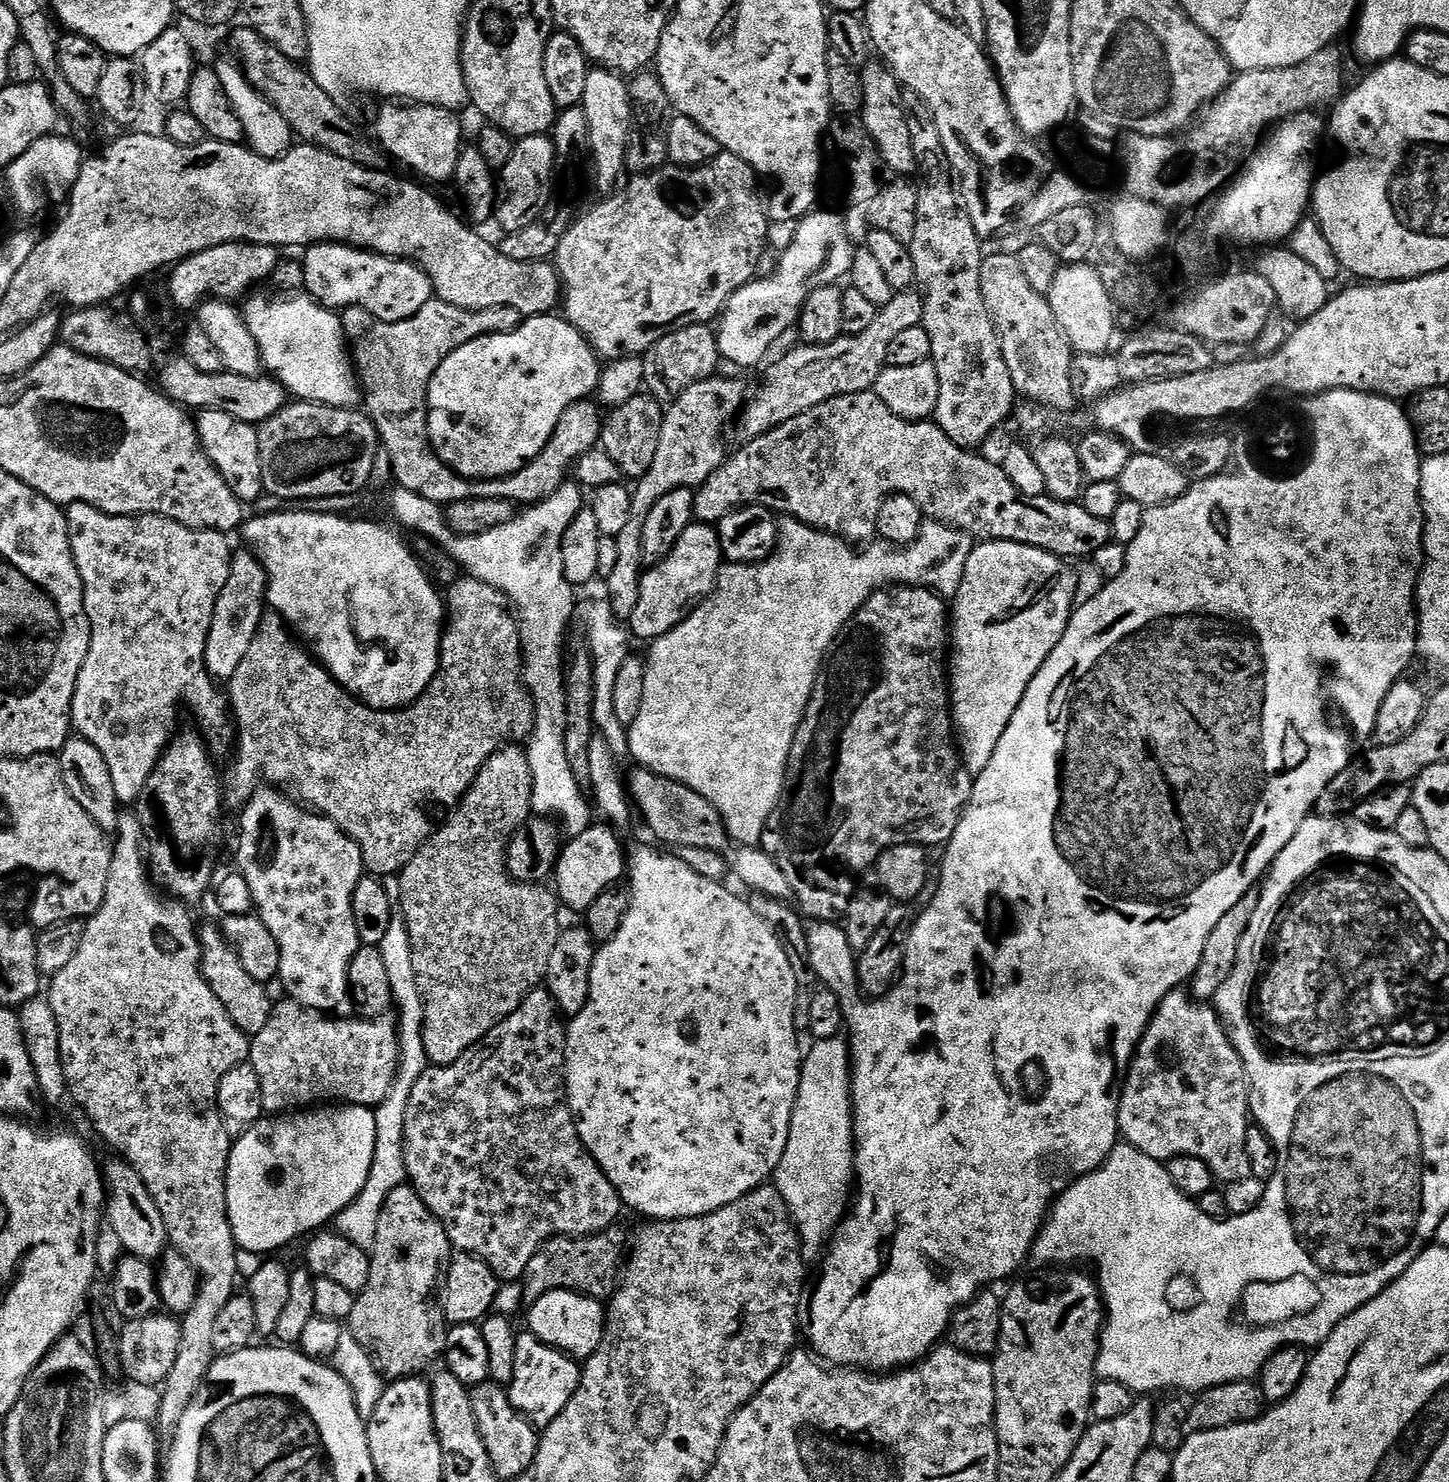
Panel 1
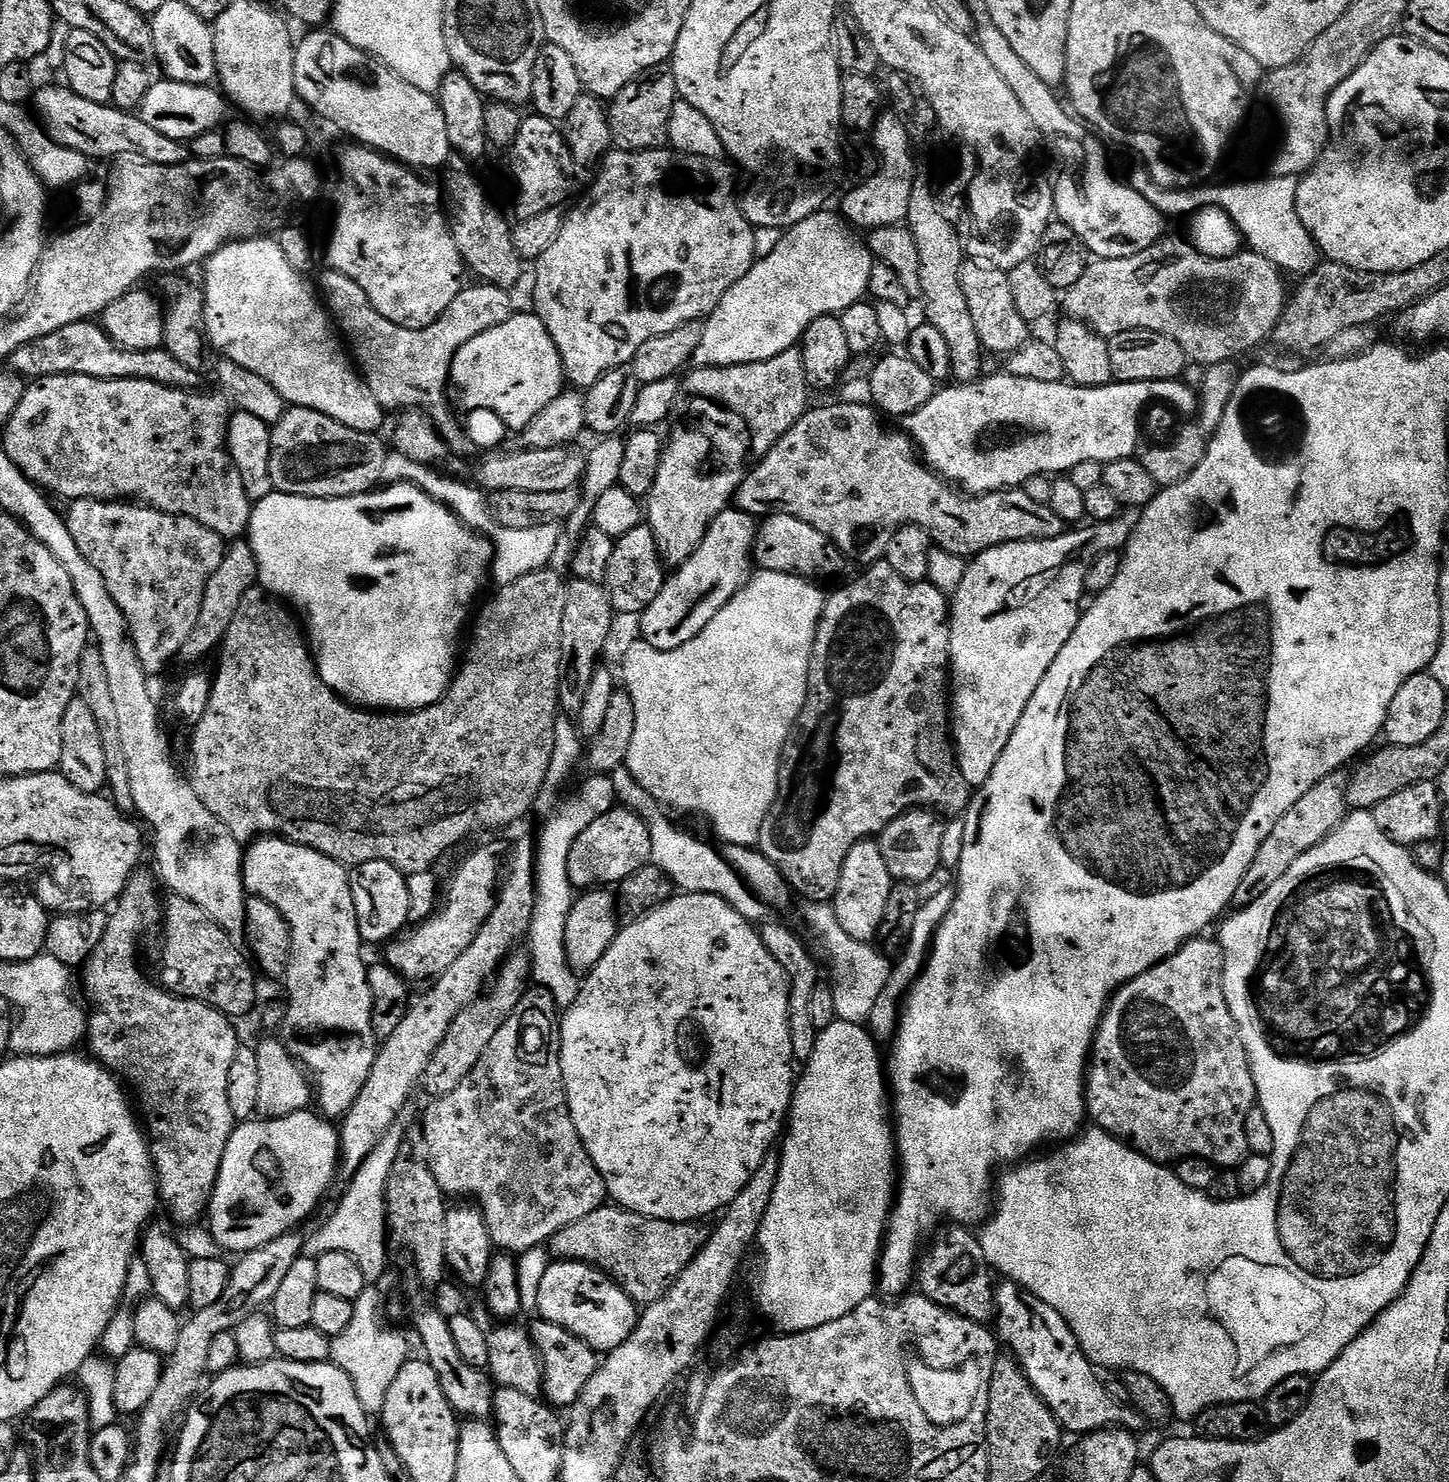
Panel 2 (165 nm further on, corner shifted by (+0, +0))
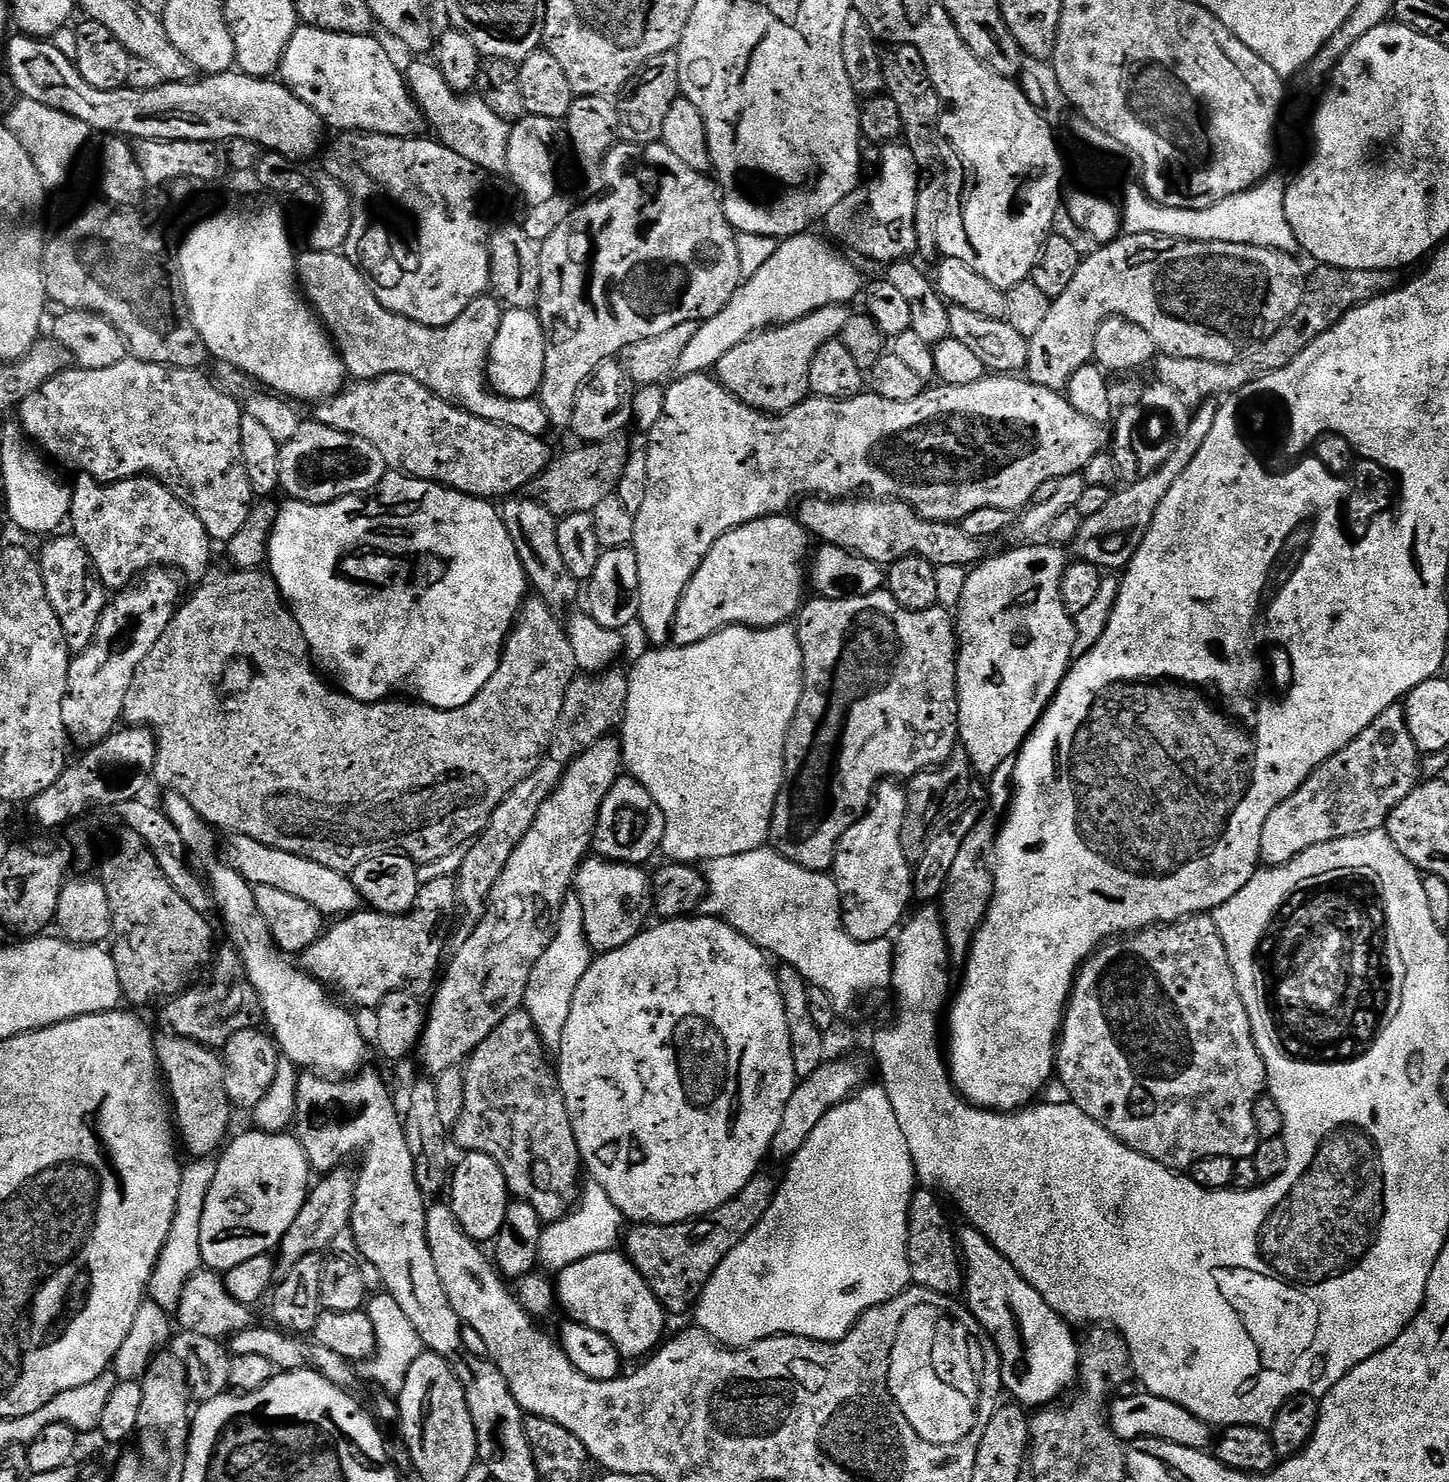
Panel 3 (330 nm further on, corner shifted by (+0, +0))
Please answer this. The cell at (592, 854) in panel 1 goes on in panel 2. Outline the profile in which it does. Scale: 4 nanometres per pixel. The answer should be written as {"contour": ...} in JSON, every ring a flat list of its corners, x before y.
{"contour":[[617,806,602,814,602,818,590,822,590,826,586,826,582,834,578,834,578,842,574,842,568,859,570,882,576,890,604,890,609,886,619,886,626,878,630,878,630,874,634,874,634,870,642,870,642,866,649,864,651,858,650,830,631,810]]}

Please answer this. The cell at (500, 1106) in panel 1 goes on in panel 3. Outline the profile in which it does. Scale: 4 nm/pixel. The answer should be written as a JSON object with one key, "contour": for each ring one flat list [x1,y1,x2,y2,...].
{"contour":[[523,1010,510,1014,506,1022,498,1025,472,1051,463,1065,464,1101,454,1131,464,1152,477,1152,494,1158,494,1162,502,1168,509,1197,528,1205,537,1220,549,1225,572,1211,582,1191,582,1161,564,1105,564,1095,559,1090,553,1065,544,1055,545,1046,530,1014]]}

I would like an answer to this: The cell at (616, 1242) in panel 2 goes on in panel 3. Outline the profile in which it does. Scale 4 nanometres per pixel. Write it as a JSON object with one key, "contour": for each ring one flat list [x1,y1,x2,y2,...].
{"contour":[[764,1175,753,1176,752,1181,737,1196,730,1198,730,1202,718,1206,718,1210,707,1212,697,1219,683,1220,681,1224,637,1223,633,1227,636,1229,633,1232,631,1229,627,1233,627,1260,636,1267,640,1279,648,1285,648,1289,656,1296,656,1300,664,1308,665,1313,672,1315,673,1312,674,1315,680,1316,687,1308,689,1311,699,1300,704,1283,714,1274,714,1270,723,1262,726,1254,730,1254,730,1250,734,1250,734,1246,738,1246,738,1242,742,1242,746,1238,746,1234,750,1234,750,1230,754,1230,754,1226,758,1226,758,1222,772,1205,772,1197,775,1196,778,1187,775,1179,772,1181,770,1177]]}

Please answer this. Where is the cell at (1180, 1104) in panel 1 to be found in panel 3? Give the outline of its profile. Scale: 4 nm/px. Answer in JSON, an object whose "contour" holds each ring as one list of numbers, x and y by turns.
{"contour":[[1211,915,1190,916,1175,924,1145,928,1142,932,1113,939,1097,948,1076,973,1072,995,1068,997,1058,1036,1054,1072,1058,1080,1060,1076,1061,1086,1068,1091,1067,1099,1094,1122,1098,1122,1098,1126,1105,1128,1115,1140,1121,1140,1138,1154,1173,1170,1188,1170,1202,1158,1251,1160,1254,1150,1260,1145,1261,1139,1254,1126,1254,1102,1265,1095,1268,1071,1264,1068,1260,1051,1256,1049,1253,1022,1240,1005,1234,974,1230,970,1222,938,1216,929,1216,921]]}

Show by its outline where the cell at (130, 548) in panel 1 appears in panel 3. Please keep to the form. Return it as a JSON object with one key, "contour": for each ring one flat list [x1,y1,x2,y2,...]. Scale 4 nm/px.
{"contour":[[80,476,77,481,72,488,70,532,88,551,92,567,105,589,123,590,141,574,163,568,175,570,185,581,200,582,209,575,208,563,212,560,214,542,208,537,206,526,202,526,199,518,159,480,133,476,116,484,102,484,92,476]]}

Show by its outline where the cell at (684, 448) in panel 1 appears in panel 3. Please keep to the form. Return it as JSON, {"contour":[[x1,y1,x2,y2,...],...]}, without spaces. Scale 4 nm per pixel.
{"contour":[[835,304,814,310,814,314,806,314,806,318,756,332,746,338,746,342,738,342,734,350,726,350,723,358,718,358,715,379,746,406,769,414,788,412,809,395,810,362,814,362,814,354,818,354,826,342,839,337,849,315,845,305]]}

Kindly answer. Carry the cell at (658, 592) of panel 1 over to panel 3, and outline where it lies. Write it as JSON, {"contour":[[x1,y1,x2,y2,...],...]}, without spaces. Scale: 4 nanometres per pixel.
{"contour":[[788,514,763,516,760,520,743,524,722,534,722,538,718,538,718,542,710,546,710,554,702,558,702,566,698,566,694,578,690,578,678,602,670,633,671,643,677,649,702,642,715,632,721,632,724,628,733,626,776,628,780,624,789,623,799,613,802,601,805,599,806,561,810,556,810,553,808,554,810,537,799,521,793,517,791,520,790,517,791,515]]}

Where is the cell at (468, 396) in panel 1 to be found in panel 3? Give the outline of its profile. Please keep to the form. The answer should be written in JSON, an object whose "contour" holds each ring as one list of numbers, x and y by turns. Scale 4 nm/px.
{"contour":[[509,308,498,326,498,338,494,338,488,352,486,379,489,388,508,400,530,400,539,393,546,366,546,342,540,325,540,317,533,309]]}

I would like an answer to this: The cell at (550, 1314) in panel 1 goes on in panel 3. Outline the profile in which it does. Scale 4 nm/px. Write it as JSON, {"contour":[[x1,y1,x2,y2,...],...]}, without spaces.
{"contour":[[613,1250,602,1254,590,1254,590,1258,582,1258,582,1262,574,1262,558,1273,554,1280,554,1300,564,1307,569,1321,581,1324,590,1330,597,1331,610,1341,620,1352,625,1361,647,1357,661,1343,664,1332,666,1313,656,1300,648,1285,640,1279,634,1267,625,1255]]}

